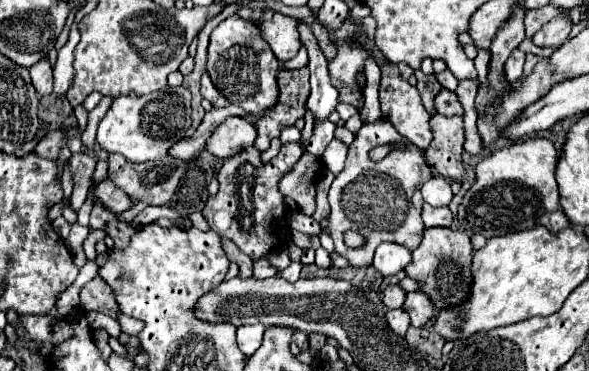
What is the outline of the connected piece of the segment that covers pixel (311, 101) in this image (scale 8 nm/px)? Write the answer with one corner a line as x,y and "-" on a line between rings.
302,22
300,26
300,38
308,48
308,58
310,58
310,98
308,98
308,110
314,114
316,122
328,120
328,116
336,110
338,104
338,90
330,82
328,74
328,62
322,50
318,48
318,42
310,28

